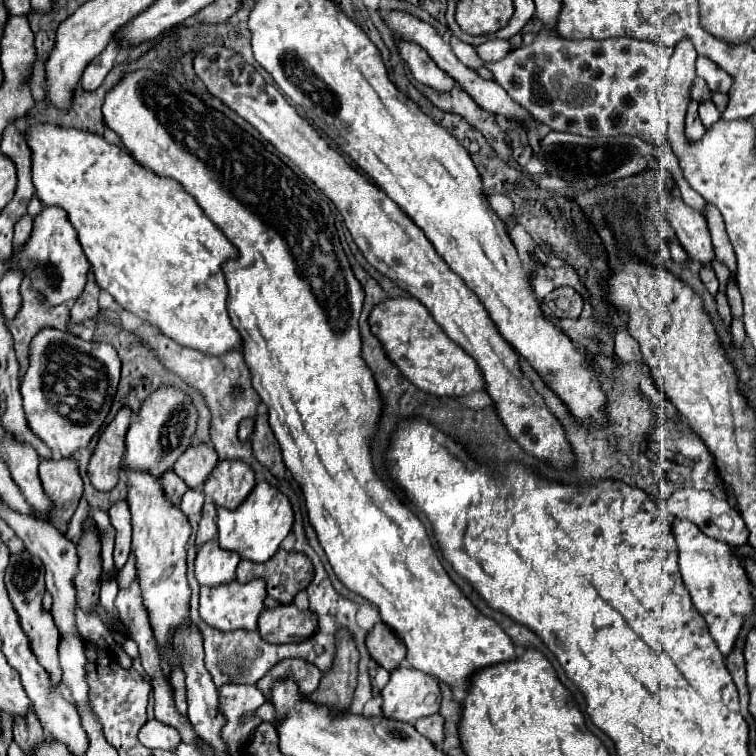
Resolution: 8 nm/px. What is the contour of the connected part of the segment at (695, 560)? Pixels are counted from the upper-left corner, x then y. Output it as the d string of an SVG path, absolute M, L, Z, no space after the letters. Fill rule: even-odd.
M687 519L673 521L673 535L679 545L679 567L687 589L691 591L697 611L705 617L711 637L723 655L735 647L735 639L745 625L745 619L755 611L755 597L751 579L743 563L731 553L731 547L705 535L695 523Z

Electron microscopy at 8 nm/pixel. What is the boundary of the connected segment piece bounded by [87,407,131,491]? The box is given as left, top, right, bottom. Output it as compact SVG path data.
M121 407L115 419L99 435L97 447L89 459L89 469L87 469L89 479L97 491L111 491L117 485L129 421L131 421L131 409Z

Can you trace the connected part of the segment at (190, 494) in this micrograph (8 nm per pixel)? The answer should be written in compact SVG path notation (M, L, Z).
M195 487L195 489L187 489L187 491L185 491L185 495L183 495L179 507L183 509L185 515L191 517L191 515L199 515L199 513L201 513L203 501L205 501L203 491L201 491L199 487Z

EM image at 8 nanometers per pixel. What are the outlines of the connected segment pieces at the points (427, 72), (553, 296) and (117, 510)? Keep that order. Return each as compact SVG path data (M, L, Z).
M397 41L397 49L399 49L401 59L407 63L413 77L419 83L423 83L435 91L451 91L457 85L455 79L451 79L443 69L439 69L433 63L433 59L419 45Z
M557 287L553 293L549 293L543 299L543 307L553 315L553 317L579 317L583 309L583 297L571 289L571 287Z
M117 501L109 509L111 525L115 527L115 567L121 569L131 551L131 513L127 501Z

